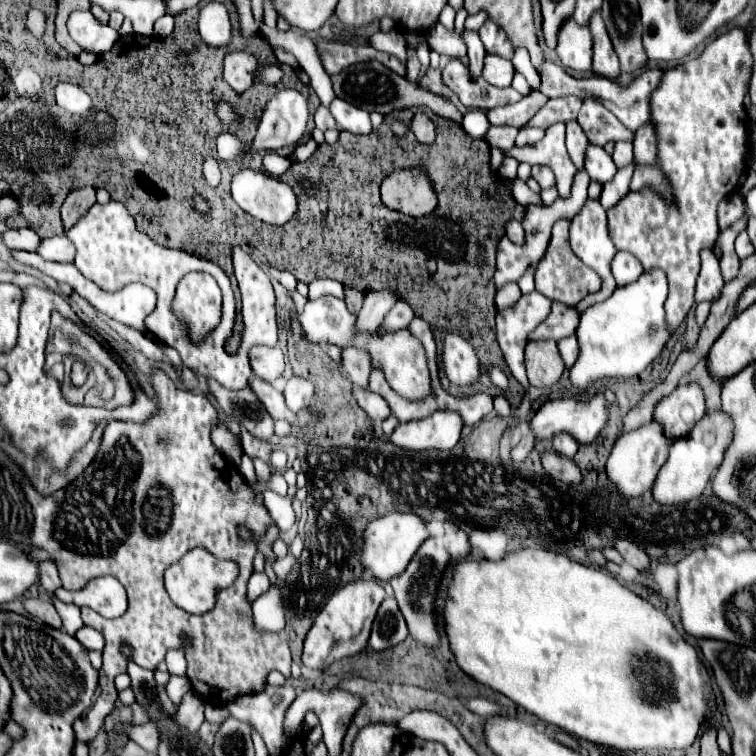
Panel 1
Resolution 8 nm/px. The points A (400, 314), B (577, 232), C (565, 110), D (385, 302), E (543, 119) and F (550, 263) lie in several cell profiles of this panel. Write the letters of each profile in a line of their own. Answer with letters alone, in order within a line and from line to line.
A
B
C E
D
F

